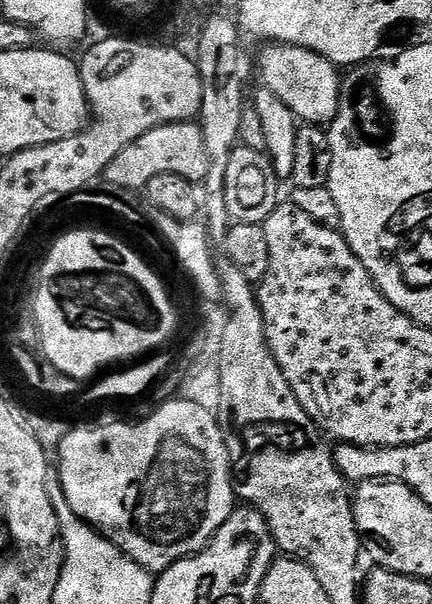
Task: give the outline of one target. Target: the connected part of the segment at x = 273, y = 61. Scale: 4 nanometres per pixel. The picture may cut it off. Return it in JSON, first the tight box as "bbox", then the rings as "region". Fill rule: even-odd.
{"bbox":[258,44,342,124],"region":[[[268,44],[264,55],[258,58],[258,74],[264,77],[263,85],[273,90],[289,106],[297,119],[304,124],[330,124],[340,111],[342,97],[341,71],[328,58],[301,46]]]}

